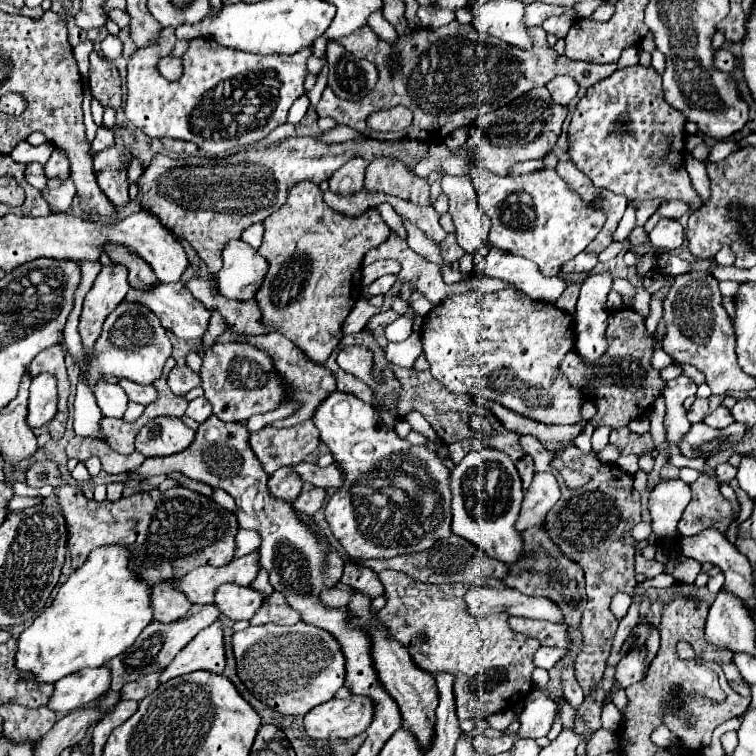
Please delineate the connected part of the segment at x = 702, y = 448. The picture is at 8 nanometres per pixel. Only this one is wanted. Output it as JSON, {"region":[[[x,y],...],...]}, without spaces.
{"region":[[[692,424],[686,436],[680,440],[678,448],[686,458],[708,458],[710,452],[730,448],[742,440],[746,434],[744,424],[730,424],[724,430],[714,430],[706,424]]]}

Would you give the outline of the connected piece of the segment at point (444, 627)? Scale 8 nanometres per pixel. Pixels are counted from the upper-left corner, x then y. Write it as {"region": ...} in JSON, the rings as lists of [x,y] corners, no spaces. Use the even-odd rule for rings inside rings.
{"region":[[[394,570],[378,572],[378,578],[386,592],[386,606],[374,616],[374,624],[386,626],[392,640],[398,640],[408,652],[418,668],[424,672],[450,672],[454,676],[454,700],[456,700],[456,716],[458,720],[476,718],[484,720],[490,714],[500,710],[508,710],[516,706],[530,690],[532,690],[532,656],[540,648],[538,640],[530,640],[518,632],[512,632],[508,626],[508,614],[492,614],[486,618],[474,618],[466,612],[466,604],[462,596],[470,588],[470,584],[422,584],[412,580],[410,576]]]}

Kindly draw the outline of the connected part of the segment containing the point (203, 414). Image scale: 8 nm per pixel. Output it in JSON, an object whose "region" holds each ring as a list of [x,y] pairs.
{"region":[[[204,396],[194,398],[194,400],[188,404],[186,416],[194,418],[196,422],[200,422],[200,424],[202,424],[206,418],[210,418],[210,416],[212,416],[212,406],[210,406],[210,402],[208,402]]]}

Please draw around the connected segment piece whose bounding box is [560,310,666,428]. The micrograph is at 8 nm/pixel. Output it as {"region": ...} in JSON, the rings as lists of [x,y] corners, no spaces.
{"region":[[[614,310],[608,316],[608,352],[602,356],[600,364],[594,368],[584,368],[582,358],[576,352],[566,354],[566,358],[560,364],[560,370],[570,380],[574,388],[584,380],[584,372],[592,374],[590,380],[590,396],[592,402],[598,406],[598,414],[592,418],[592,422],[598,422],[600,426],[612,426],[622,428],[628,426],[630,420],[638,418],[650,404],[660,396],[666,382],[662,382],[660,372],[650,368],[650,358],[654,352],[656,338],[646,334],[644,318],[636,310]]]}

